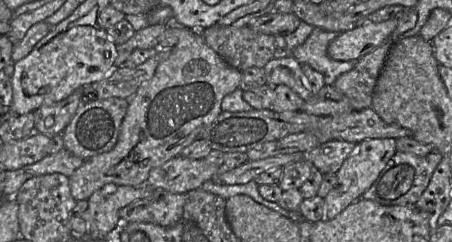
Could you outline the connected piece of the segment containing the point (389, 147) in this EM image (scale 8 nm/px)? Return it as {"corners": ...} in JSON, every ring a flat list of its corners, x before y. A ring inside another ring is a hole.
{"corners":[[393,138,368,139,357,143,355,150,344,160,340,169,335,173,336,185,323,198,322,220,332,220,355,200,361,199,361,195,372,186,396,151,396,140]]}

